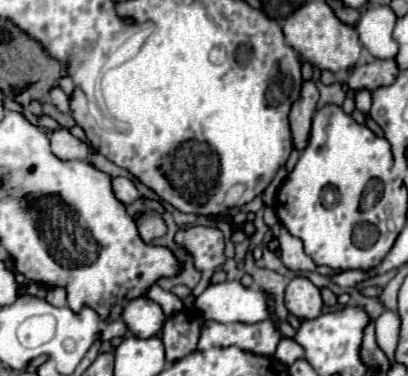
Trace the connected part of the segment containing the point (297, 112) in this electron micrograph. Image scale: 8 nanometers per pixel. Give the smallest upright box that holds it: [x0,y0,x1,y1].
[289,81,319,151]

